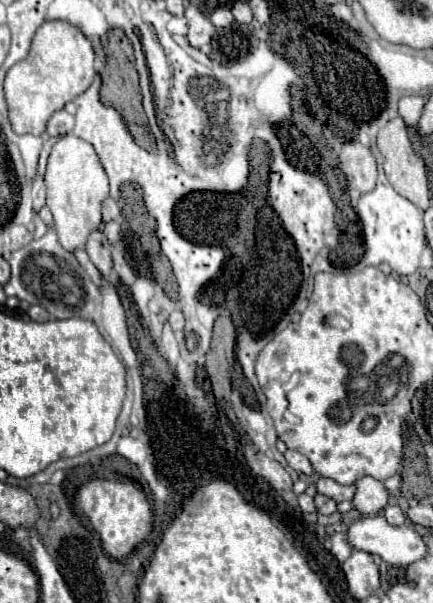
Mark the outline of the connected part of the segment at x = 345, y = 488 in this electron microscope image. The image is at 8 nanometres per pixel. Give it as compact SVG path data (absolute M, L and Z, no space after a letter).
M321 477L321 479L317 481L317 491L319 491L321 495L327 495L327 497L335 499L337 503L341 503L341 501L345 501L345 499L353 499L353 495L355 495L355 485L339 485L339 483L333 481L333 479Z

